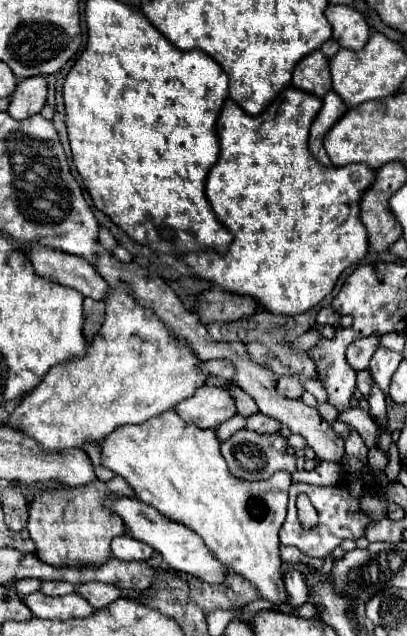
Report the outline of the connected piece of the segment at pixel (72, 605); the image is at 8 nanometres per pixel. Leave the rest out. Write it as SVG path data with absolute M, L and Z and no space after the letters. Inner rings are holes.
M34 592L30 596L22 598L26 606L32 610L36 618L46 618L46 620L74 620L74 618L88 618L96 612L80 594L68 594L60 598L50 598L40 592Z

